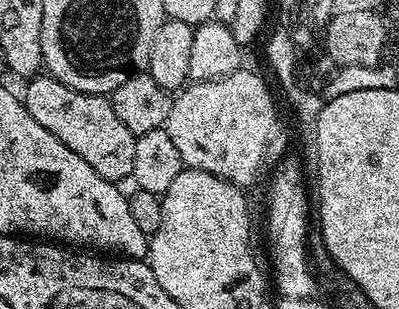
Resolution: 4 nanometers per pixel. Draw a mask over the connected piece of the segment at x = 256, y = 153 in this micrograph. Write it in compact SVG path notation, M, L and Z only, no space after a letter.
M238 70L218 80L198 80L180 89L176 93L164 129L171 134L171 142L175 142L175 150L179 150L179 158L184 167L210 172L219 178L230 180L242 190L249 190L268 164L276 165L285 156L287 146L281 120L277 117L277 104L273 101L264 78L245 71Z

